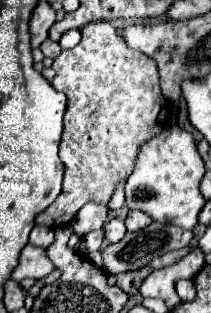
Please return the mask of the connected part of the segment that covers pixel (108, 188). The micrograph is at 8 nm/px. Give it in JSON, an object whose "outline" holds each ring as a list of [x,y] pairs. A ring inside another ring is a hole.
{"outline":[[[93,22],[81,28],[83,40],[71,48],[63,50],[55,60],[53,60],[53,88],[65,92],[67,96],[67,110],[63,116],[63,136],[59,144],[59,158],[65,166],[65,176],[63,176],[63,190],[59,198],[47,208],[47,212],[41,212],[35,222],[41,226],[57,228],[71,224],[79,208],[87,202],[101,202],[107,204],[117,188],[119,182],[123,182],[133,168],[135,160],[135,150],[139,144],[145,140],[157,136],[163,130],[163,124],[159,122],[159,116],[165,108],[165,98],[161,94],[159,72],[157,64],[152,58],[139,52],[127,48],[127,44],[122,37],[117,34],[117,28],[111,26],[109,22]]]}

